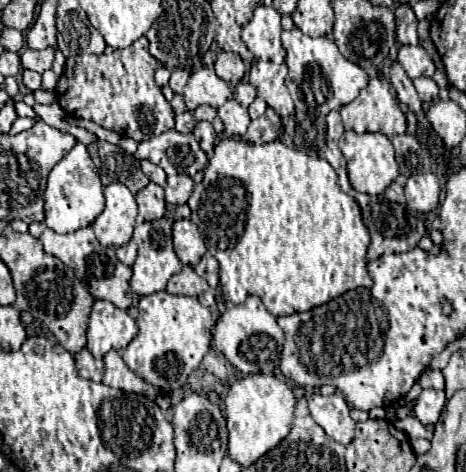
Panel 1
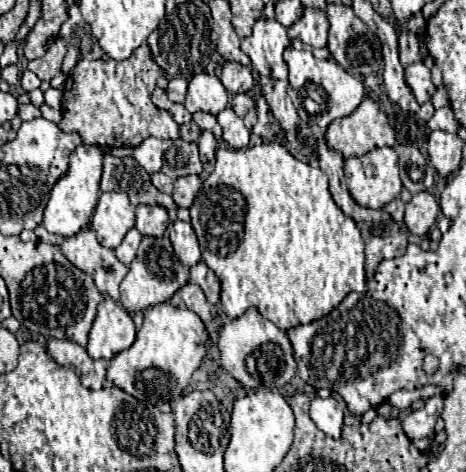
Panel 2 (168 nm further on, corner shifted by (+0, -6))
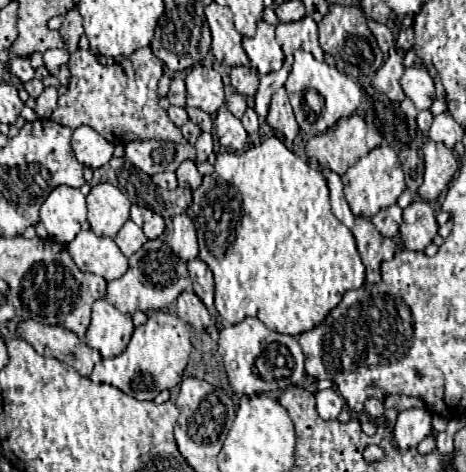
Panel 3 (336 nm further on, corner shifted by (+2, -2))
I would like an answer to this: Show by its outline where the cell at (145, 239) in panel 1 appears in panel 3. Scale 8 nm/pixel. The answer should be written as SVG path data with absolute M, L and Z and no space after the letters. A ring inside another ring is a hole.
M153 239L147 241L137 253L129 257L129 269L123 277L107 283L105 299L121 313L133 315L135 311L149 313L149 311L167 309L183 291L189 289L191 289L191 279L187 273L187 263L177 259L177 255L173 255L171 247L165 241Z

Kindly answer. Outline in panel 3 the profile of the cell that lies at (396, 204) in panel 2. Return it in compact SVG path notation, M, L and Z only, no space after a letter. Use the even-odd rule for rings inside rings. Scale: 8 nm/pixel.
M393 205L393 207L387 207L387 209L381 209L373 219L371 223L375 225L375 229L385 235L385 237L395 237L399 233L399 225L401 225L401 207L399 205Z

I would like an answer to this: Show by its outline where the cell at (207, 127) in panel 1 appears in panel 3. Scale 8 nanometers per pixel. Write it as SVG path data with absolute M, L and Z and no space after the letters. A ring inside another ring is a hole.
M201 133L197 143L195 143L195 155L197 155L197 163L205 163L209 159L209 155L213 153L213 137L211 133Z

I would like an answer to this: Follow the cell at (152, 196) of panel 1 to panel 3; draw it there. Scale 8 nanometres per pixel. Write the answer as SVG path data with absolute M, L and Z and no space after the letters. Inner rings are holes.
M133 205L131 207L131 221L137 223L149 239L161 237L163 229L165 229L165 223L163 223L163 217L161 215L153 213L147 207L139 207L139 205Z

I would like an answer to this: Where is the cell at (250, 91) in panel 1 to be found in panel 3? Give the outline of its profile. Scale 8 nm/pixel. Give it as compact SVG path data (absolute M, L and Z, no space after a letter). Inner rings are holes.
M233 93L227 101L225 101L225 107L235 115L235 117L243 117L243 113L245 113L245 109L247 109L247 103L245 103L245 97L243 95L239 95L239 93Z

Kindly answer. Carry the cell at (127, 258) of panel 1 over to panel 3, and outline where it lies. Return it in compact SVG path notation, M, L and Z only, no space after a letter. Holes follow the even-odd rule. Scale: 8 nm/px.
M129 219L129 221L119 229L119 233L115 235L115 243L117 243L117 247L123 251L125 257L131 257L135 251L139 251L145 241L147 241L145 233L143 233L141 227L137 227L131 219Z

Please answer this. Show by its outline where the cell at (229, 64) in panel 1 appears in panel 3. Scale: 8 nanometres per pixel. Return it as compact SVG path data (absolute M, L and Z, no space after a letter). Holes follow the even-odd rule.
M233 67L231 69L231 85L235 87L237 93L241 93L245 97L253 97L257 93L259 75L257 75L257 71L253 71L249 67Z

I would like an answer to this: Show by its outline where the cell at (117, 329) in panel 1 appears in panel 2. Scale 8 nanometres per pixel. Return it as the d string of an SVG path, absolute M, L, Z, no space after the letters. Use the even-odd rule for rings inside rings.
M105 299L97 307L97 317L89 331L87 353L93 359L111 359L129 349L135 341L135 323L125 309L113 299Z

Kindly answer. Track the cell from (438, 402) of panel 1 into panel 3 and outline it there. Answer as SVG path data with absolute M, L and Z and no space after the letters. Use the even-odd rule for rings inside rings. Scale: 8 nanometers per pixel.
M407 409L399 413L393 425L393 445L401 451L413 449L431 433L431 413L427 409Z

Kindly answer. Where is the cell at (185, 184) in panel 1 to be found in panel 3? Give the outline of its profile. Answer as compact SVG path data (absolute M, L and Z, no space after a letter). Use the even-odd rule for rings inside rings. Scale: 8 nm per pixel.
M187 159L179 165L177 169L177 179L179 179L179 187L185 187L185 189L197 189L203 181L203 175L197 171L193 159Z

